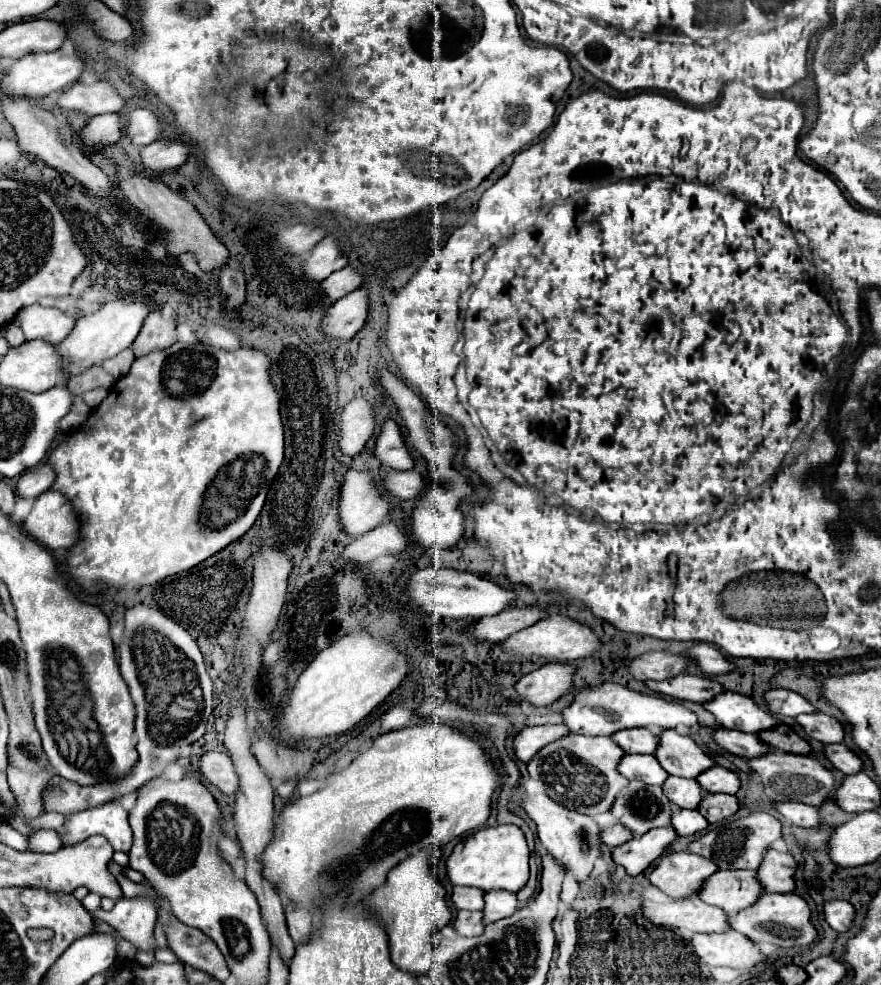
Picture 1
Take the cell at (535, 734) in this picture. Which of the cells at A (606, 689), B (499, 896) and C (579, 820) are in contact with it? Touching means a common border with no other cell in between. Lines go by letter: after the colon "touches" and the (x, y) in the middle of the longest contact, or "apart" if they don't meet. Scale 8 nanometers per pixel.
A: touches (568, 727)
B: apart
C: apart

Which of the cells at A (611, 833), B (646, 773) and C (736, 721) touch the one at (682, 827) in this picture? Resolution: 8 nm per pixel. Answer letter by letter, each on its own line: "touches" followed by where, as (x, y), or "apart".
A: apart
B: apart
C: apart

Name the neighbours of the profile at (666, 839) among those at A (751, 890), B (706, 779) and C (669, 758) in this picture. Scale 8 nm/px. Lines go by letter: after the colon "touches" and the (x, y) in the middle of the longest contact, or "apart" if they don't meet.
A: apart
B: apart
C: apart

